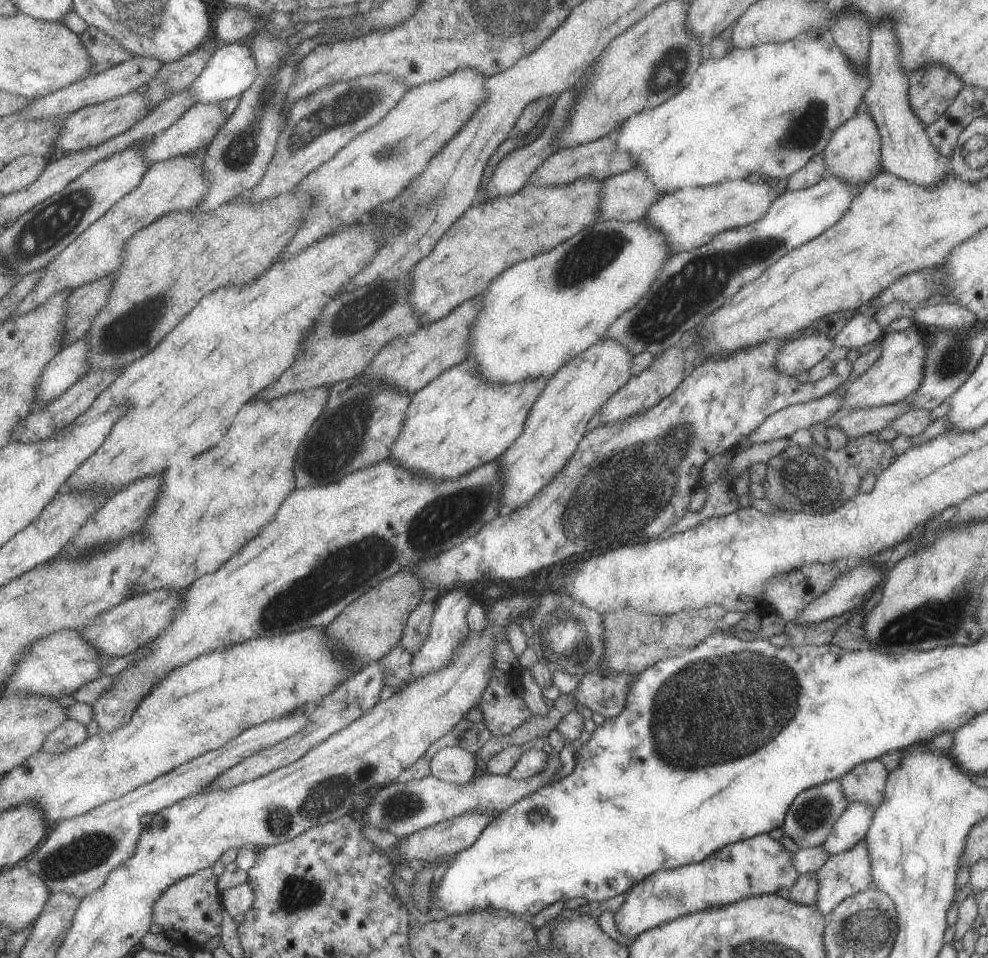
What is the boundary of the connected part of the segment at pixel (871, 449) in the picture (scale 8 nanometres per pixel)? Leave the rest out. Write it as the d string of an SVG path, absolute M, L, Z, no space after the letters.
M867 433L857 438L849 438L845 446L835 450L831 445L797 446L792 442L777 456L773 456L766 462L766 475L761 482L765 496L774 507L774 511L789 511L790 513L803 513L806 515L827 514L846 500L859 494L859 482L861 478L872 472L877 476L884 468L894 461L896 452L891 449L887 441L881 441L875 433Z

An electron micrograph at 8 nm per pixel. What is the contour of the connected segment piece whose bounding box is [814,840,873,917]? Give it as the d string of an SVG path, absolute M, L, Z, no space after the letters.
M860 840L854 847L832 854L815 876L818 891L814 905L827 917L841 899L873 886L866 842Z

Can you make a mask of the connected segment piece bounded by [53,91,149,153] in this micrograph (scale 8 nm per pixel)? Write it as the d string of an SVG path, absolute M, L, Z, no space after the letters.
M131 91L105 102L80 108L63 118L59 134L57 134L54 140L53 149L61 149L65 150L65 153L70 153L71 151L95 148L110 138L125 132L137 121L145 118L149 111L147 106L148 102L146 101L145 94Z

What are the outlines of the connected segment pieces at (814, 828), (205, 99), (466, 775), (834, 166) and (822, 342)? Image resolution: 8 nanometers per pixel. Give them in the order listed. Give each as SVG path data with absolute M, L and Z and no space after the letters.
M839 779L806 788L793 798L780 829L795 842L799 849L822 846L825 838L830 835L832 826L848 804Z
M237 43L220 44L211 55L202 73L190 84L189 89L195 103L214 103L227 100L240 94L253 82L256 77L256 62L252 50Z
M456 746L438 750L428 763L430 774L435 778L458 785L473 779L477 768L472 754Z
M859 109L850 119L839 125L821 152L827 173L854 185L865 184L880 170L880 136L865 109Z
M824 333L802 335L801 338L787 341L778 350L774 367L786 376L795 377L821 362L833 347L832 338Z

